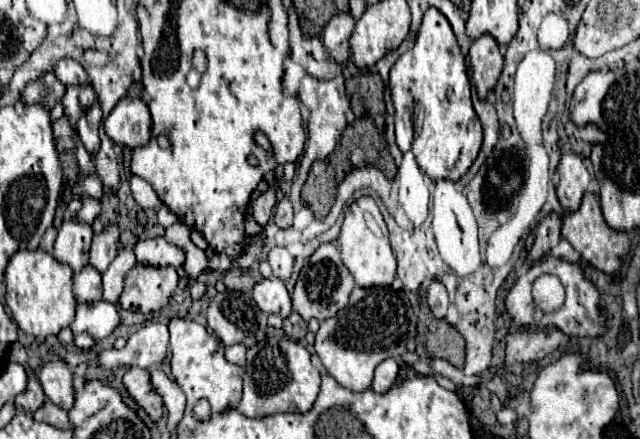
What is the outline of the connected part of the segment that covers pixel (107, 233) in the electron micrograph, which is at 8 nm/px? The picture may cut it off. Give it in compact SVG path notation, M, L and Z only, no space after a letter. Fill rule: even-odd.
M108 224L92 240L88 264L92 264L94 268L98 268L100 272L104 272L108 268L108 264L116 258L118 244L120 244L120 228L116 224Z

